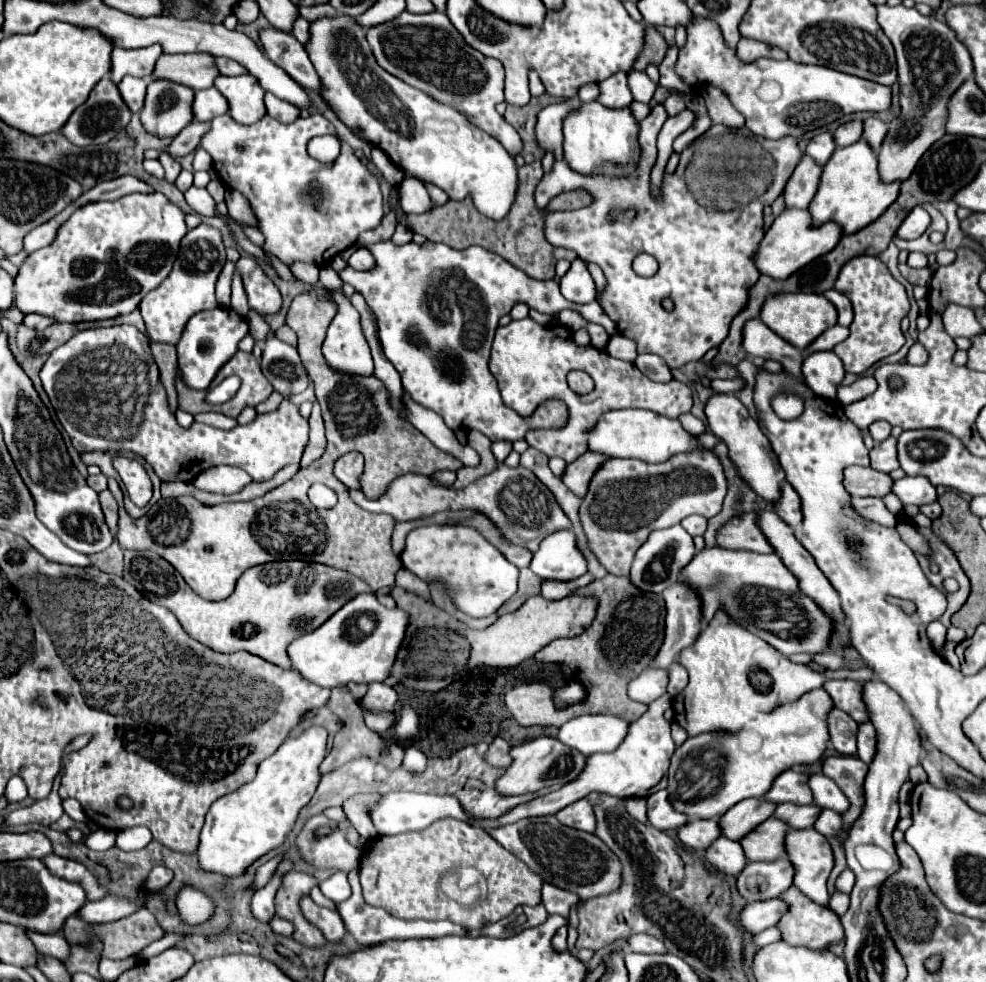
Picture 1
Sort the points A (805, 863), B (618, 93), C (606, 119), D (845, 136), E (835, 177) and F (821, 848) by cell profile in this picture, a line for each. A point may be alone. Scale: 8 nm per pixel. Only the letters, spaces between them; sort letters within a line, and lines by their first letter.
A F
B
C
D
E

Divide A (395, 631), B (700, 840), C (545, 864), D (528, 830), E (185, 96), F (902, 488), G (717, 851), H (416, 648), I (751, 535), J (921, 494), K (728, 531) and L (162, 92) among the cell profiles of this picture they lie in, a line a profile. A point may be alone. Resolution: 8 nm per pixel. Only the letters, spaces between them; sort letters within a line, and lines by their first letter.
A
B
C D
E L
F J
G
H
I K

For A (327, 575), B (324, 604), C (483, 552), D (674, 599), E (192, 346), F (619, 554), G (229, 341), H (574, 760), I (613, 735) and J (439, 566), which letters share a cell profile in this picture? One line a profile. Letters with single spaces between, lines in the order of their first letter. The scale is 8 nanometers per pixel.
A B
C J
D
E G
F
H
I

